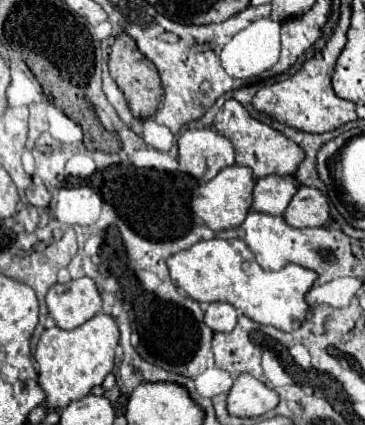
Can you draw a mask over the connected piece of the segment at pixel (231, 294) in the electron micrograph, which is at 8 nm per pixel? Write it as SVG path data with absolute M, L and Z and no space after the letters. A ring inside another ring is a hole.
M210 239L192 245L168 259L172 283L184 289L194 301L224 301L242 311L260 325L272 325L282 331L294 331L310 317L304 297L316 281L316 273L300 265L286 265L280 271L264 271L248 245L240 239Z

